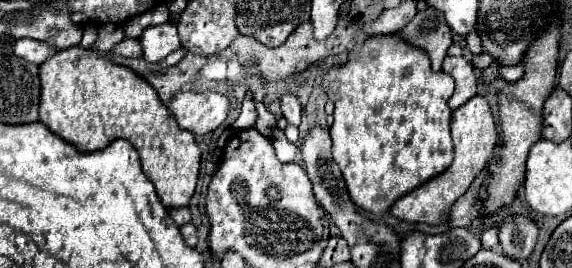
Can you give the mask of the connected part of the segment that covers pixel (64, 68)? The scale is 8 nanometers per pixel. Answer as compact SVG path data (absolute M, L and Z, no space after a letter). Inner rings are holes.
M70 47L58 51L46 63L40 65L40 121L66 143L76 145L80 151L98 151L108 147L116 139L126 139L138 147L142 169L152 179L156 193L166 209L186 207L194 195L198 171L200 171L200 147L190 131L178 127L178 123L170 117L170 111L148 83L122 65L114 65L112 61L98 55L98 51L88 51L82 47Z

